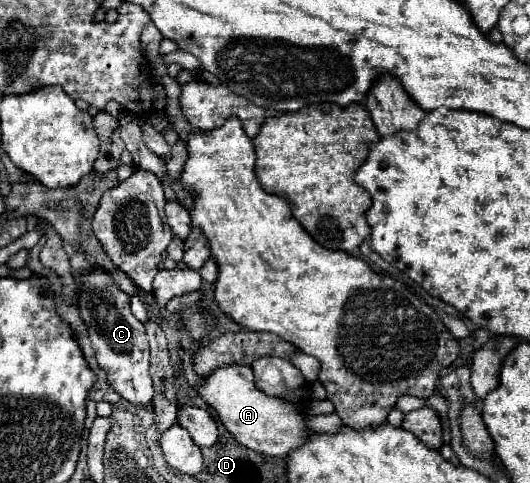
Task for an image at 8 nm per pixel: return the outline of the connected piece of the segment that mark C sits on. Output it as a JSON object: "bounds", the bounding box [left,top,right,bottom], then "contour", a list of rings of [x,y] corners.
{"bounds":[78,269,154,407],"contour":[[[102,269],[88,271],[78,283],[80,289],[80,313],[88,325],[90,341],[96,351],[100,367],[106,369],[110,385],[130,403],[138,407],[152,407],[154,387],[148,375],[150,351],[144,331],[144,323],[138,321],[130,311],[130,297],[120,291]]]}

